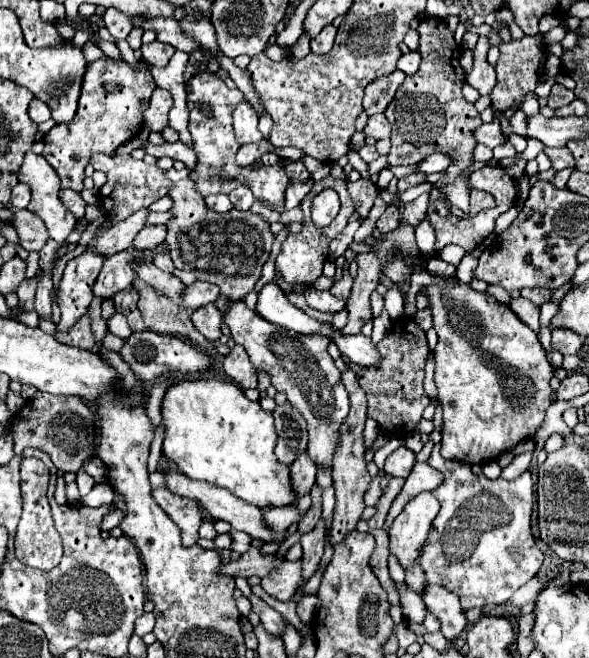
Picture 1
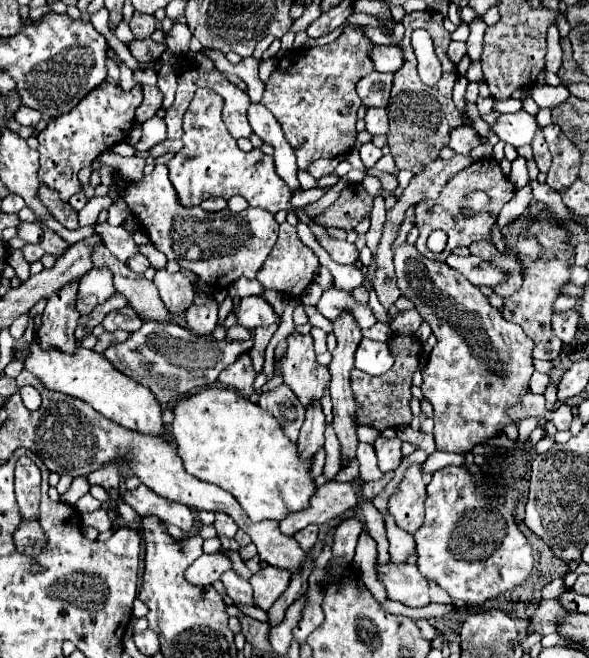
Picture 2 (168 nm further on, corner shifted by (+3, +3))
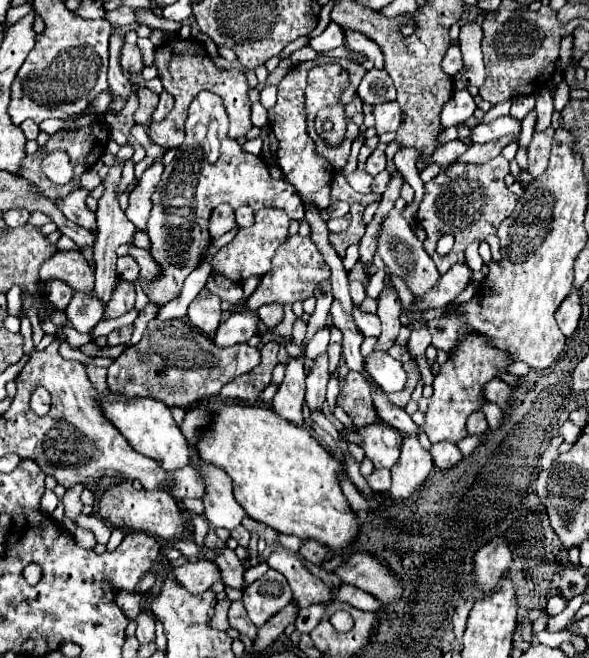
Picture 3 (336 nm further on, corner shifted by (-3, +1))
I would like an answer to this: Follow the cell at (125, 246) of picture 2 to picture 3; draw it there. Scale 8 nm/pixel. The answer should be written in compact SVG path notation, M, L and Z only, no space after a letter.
M79 188L79 190L71 192L67 198L55 200L55 202L57 202L59 210L61 210L71 222L75 222L75 224L83 226L85 230L91 230L93 234L97 234L99 230L97 230L97 222L95 222L95 212L91 212L91 210L85 206L85 200L83 200L83 196L87 196L87 194L89 194L89 192L85 192L83 188Z

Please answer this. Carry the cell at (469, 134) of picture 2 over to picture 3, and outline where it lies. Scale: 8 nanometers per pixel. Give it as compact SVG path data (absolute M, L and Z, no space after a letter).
M451 140L451 142L445 142L445 144L441 144L437 150L435 150L435 154L431 154L429 158L427 158L427 162L425 164L417 164L417 170L423 170L427 164L431 164L431 162L437 162L437 164L441 164L443 168L447 168L449 164L453 164L465 150L467 150L469 146L463 142L463 140Z

